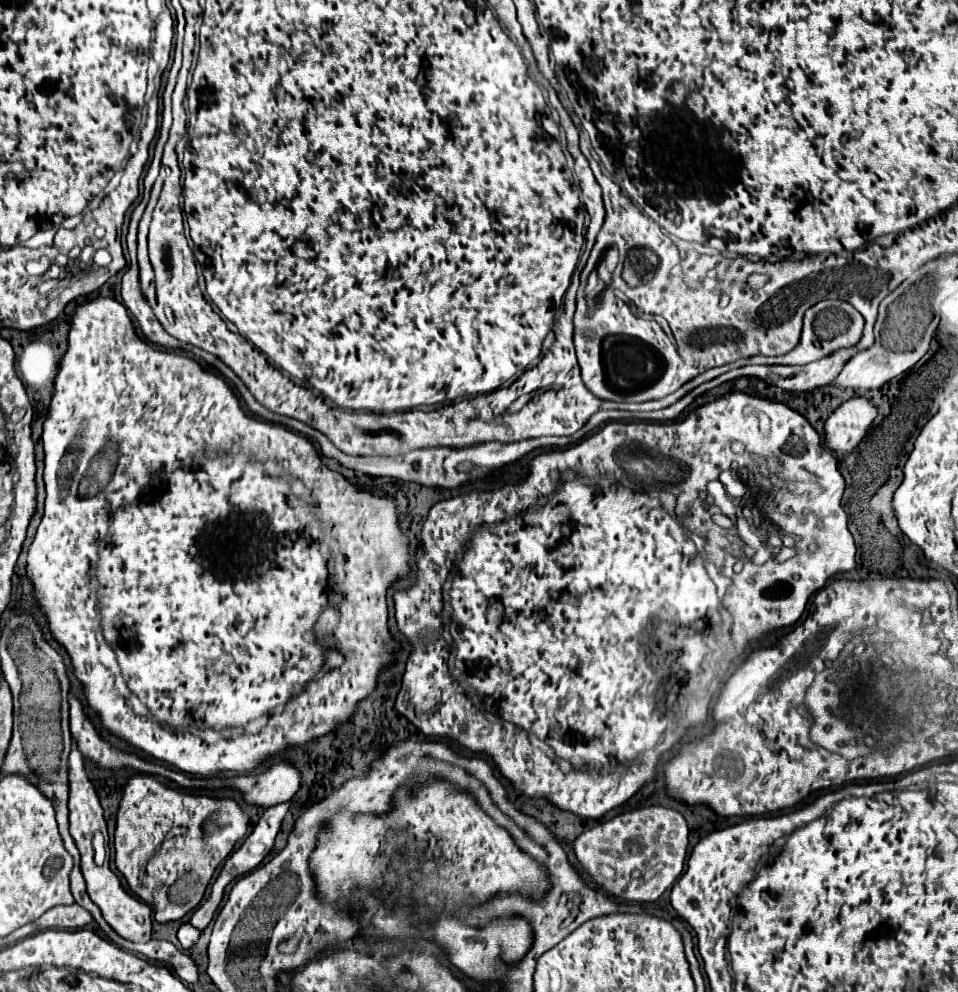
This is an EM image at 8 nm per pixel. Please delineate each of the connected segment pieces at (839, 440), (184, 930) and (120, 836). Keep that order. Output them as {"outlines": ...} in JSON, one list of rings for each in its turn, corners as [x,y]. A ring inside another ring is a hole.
{"outlines":[[[[866,397],[847,400],[825,422],[825,444],[835,454],[855,450],[875,416],[877,410]]],[[[181,924],[179,932],[177,932],[177,938],[179,938],[181,946],[187,950],[187,948],[191,948],[191,946],[197,942],[197,938],[199,938],[199,930],[193,928],[191,924]]],[[[133,774],[131,778],[127,778],[125,786],[123,786],[123,794],[121,794],[121,802],[119,802],[119,810],[117,810],[117,828],[115,828],[115,864],[117,864],[117,870],[125,876],[129,888],[141,888],[145,890],[145,898],[147,898],[147,892],[153,892],[153,890],[161,890],[161,888],[171,888],[173,884],[179,884],[179,882],[187,882],[189,886],[189,894],[185,894],[183,898],[189,896],[189,910],[193,910],[201,900],[203,900],[203,894],[209,886],[209,880],[215,872],[215,868],[229,856],[229,852],[233,850],[235,842],[239,842],[245,832],[247,832],[247,824],[249,824],[249,816],[239,808],[239,804],[233,800],[233,798],[225,798],[225,800],[217,800],[217,798],[211,798],[211,796],[195,796],[187,792],[181,792],[181,790],[175,790],[175,788],[169,788],[165,786],[163,782],[155,776],[149,776],[149,774]]]]}

